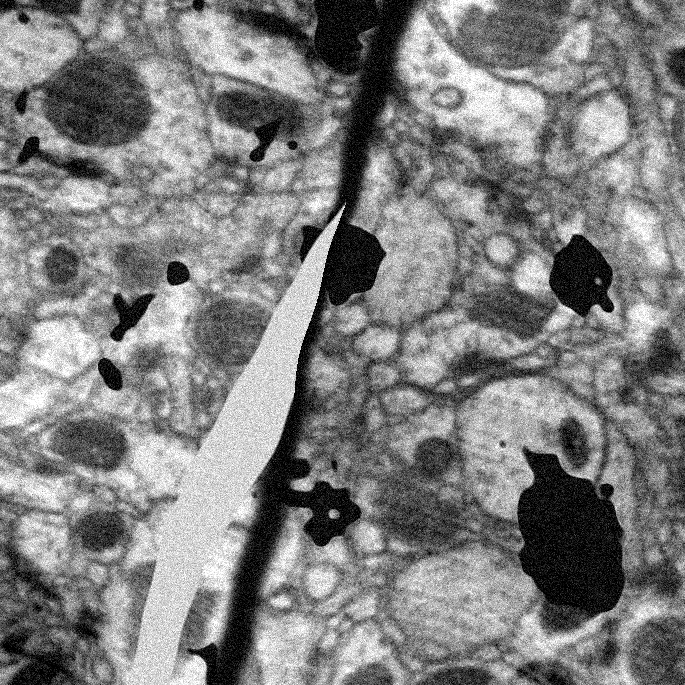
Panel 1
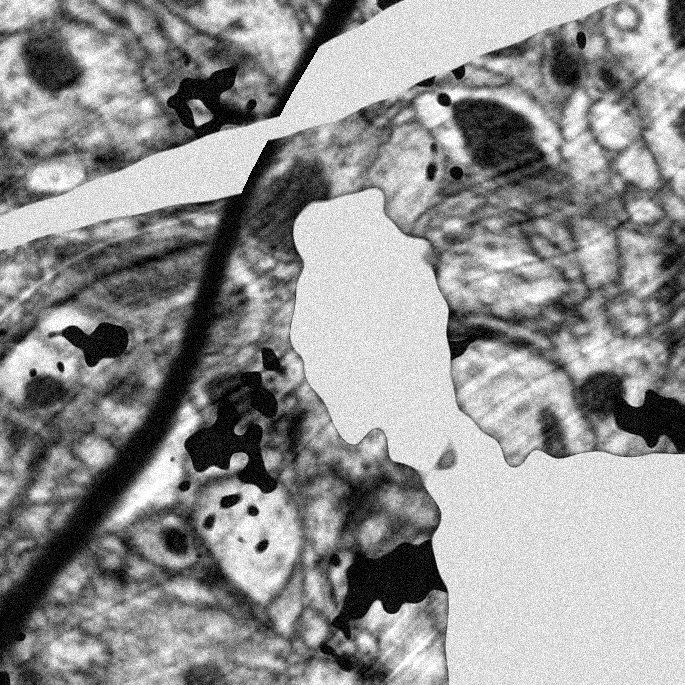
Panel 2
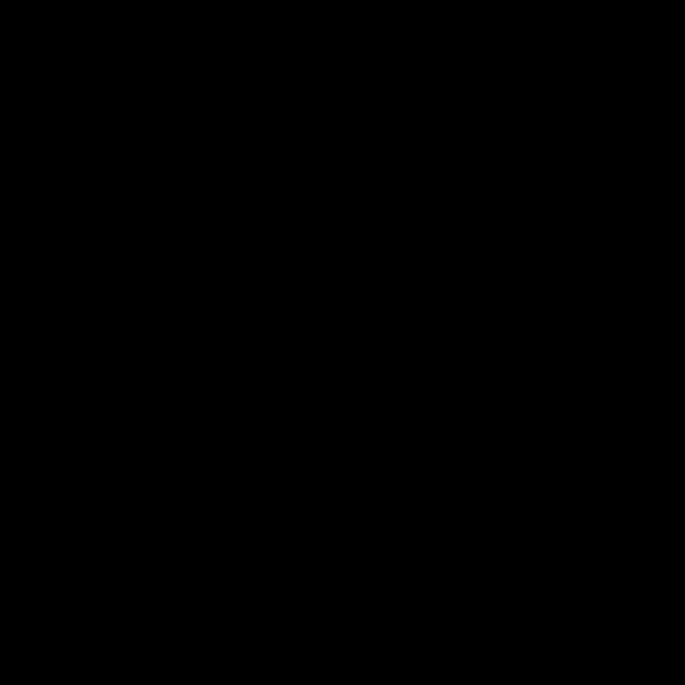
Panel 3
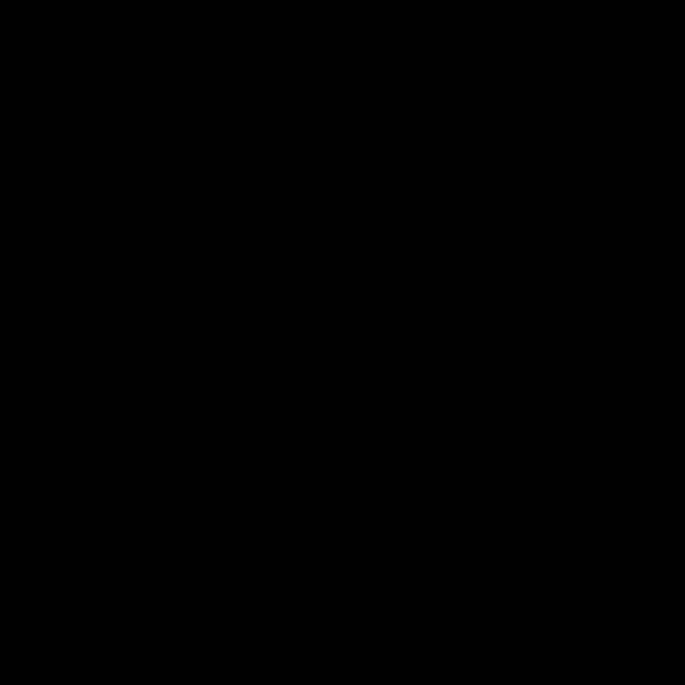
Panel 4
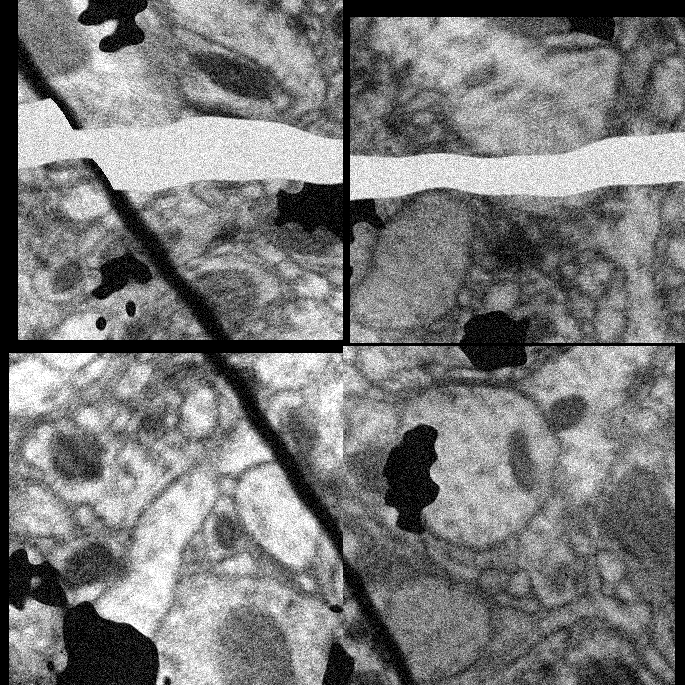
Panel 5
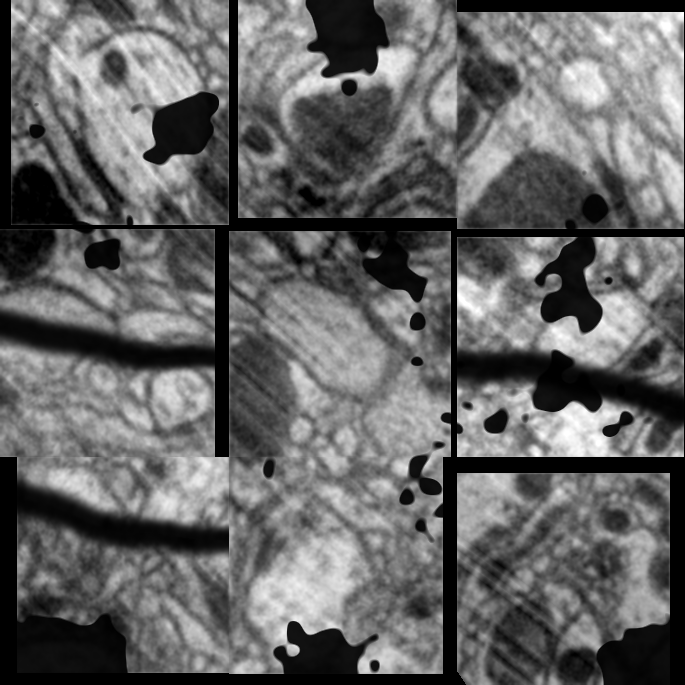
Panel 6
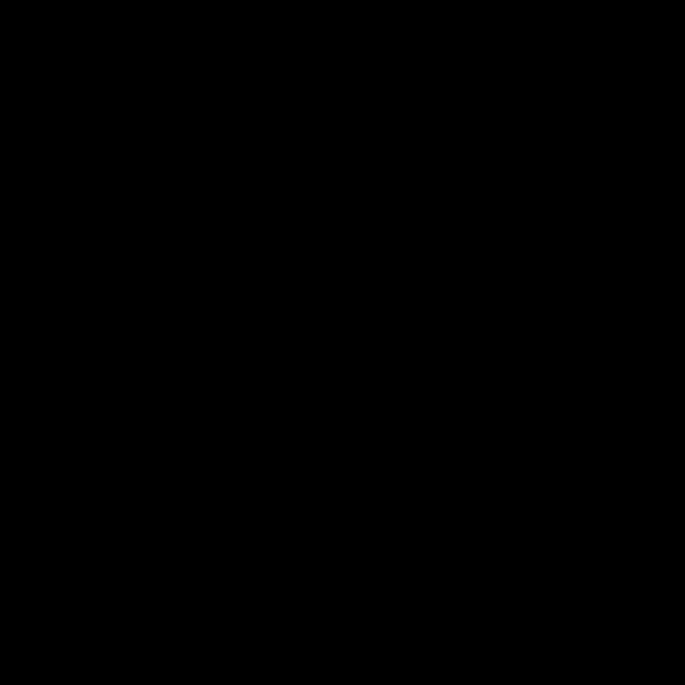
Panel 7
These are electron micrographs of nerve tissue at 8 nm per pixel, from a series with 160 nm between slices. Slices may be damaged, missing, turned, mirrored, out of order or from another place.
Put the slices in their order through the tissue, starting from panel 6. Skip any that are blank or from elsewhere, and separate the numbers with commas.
6, 1, 5, 2

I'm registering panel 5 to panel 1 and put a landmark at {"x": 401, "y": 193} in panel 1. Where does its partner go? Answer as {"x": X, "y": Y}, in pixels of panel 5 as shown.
{"x": 402, "y": 220}

